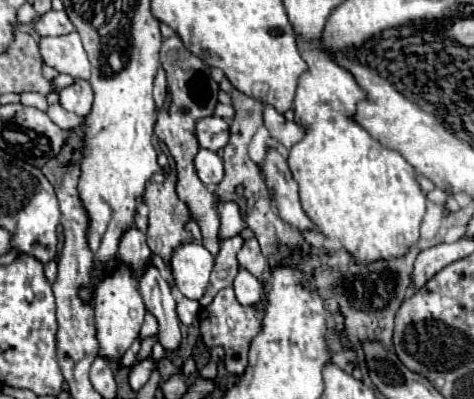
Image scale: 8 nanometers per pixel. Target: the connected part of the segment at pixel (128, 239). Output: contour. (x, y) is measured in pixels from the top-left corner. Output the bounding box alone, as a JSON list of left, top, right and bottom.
[119,226,151,276]

